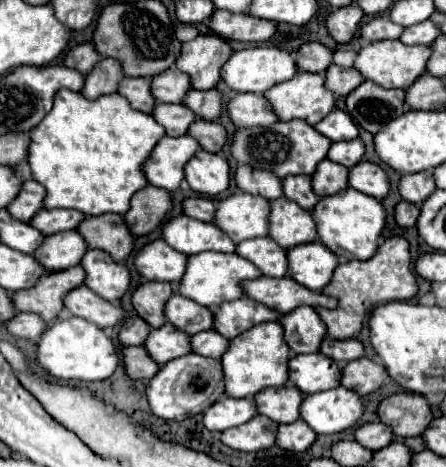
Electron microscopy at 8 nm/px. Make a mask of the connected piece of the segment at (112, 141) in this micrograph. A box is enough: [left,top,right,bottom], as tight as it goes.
[27,88,165,216]

